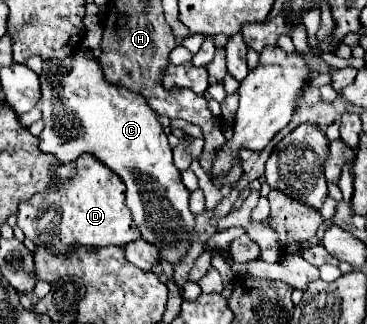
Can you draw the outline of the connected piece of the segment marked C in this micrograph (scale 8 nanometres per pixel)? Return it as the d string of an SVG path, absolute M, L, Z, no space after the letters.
M77 50L61 60L53 58L43 62L39 80L41 80L41 112L45 122L45 128L39 136L41 150L53 154L61 164L77 160L79 154L91 154L101 164L105 164L127 186L129 210L133 214L135 224L141 230L141 236L159 248L161 260L179 264L185 252L189 250L195 216L189 210L189 192L181 182L181 172L173 164L167 134L163 132L157 114L149 108L145 98L141 94L129 92L125 86L107 82L103 78L99 62L89 58L85 50Z

